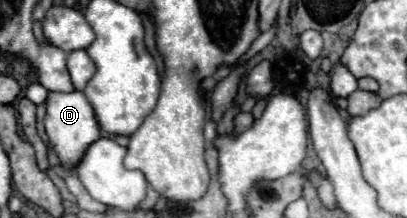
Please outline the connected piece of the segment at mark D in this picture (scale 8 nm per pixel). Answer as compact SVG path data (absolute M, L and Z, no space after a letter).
M50 91L48 99L46 99L44 125L46 125L46 133L50 137L50 145L56 149L56 153L66 169L76 165L82 159L86 147L100 137L94 109L90 107L90 101L84 97L82 91L70 91L70 93Z

